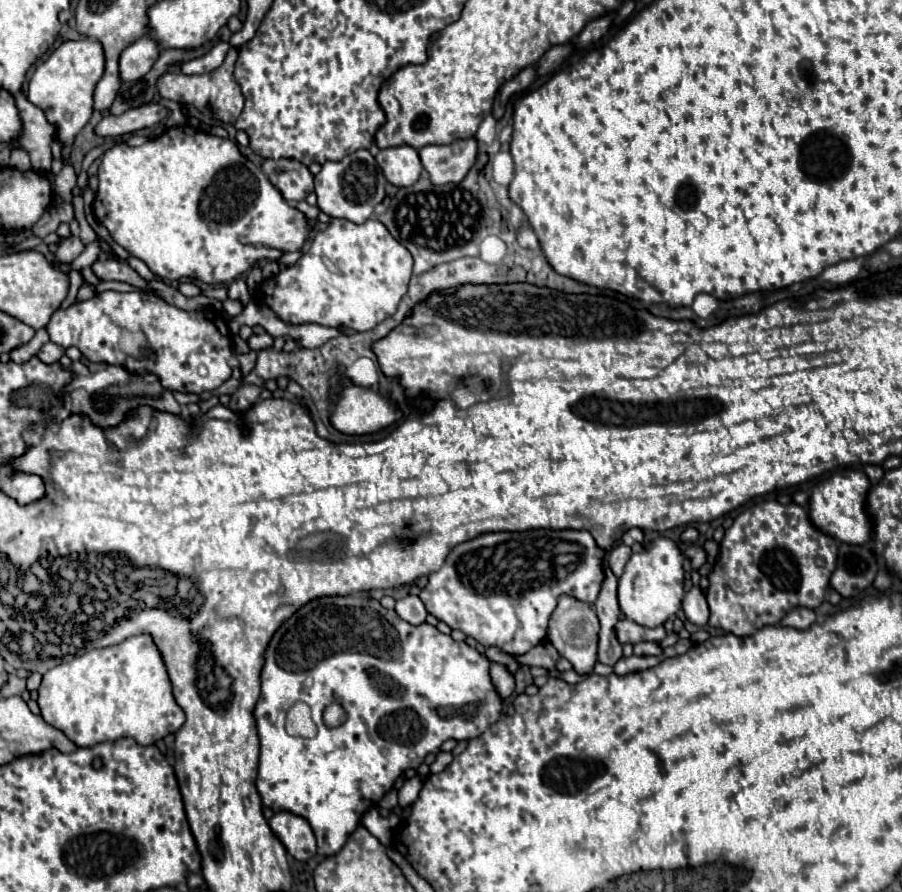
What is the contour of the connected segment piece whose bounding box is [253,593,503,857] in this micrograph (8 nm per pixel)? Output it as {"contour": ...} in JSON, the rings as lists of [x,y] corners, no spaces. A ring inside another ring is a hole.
{"contour":[[[361,593],[305,603],[281,625],[265,649],[261,697],[253,711],[261,743],[255,786],[263,805],[275,813],[291,811],[307,819],[317,839],[317,853],[321,857],[335,855],[359,827],[363,813],[379,803],[405,769],[417,769],[447,739],[473,741],[501,719],[503,699],[489,677],[489,663],[465,641],[457,643],[427,623],[413,627],[395,611],[383,609],[379,601]],[[307,677],[313,677],[313,687],[305,687]],[[297,701],[309,703],[313,711],[319,727],[313,739],[291,737],[285,731],[285,715]],[[333,703],[343,707],[345,723],[327,727],[321,717]]]}

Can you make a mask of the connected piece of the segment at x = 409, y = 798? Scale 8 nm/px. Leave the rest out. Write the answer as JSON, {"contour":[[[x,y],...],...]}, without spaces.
{"contour":[[[416,775],[405,780],[404,785],[398,790],[398,805],[400,807],[405,808],[417,799],[425,779],[424,776]]]}

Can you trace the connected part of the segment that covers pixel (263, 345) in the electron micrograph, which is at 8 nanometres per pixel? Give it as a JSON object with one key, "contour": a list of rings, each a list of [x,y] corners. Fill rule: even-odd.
{"contour":[[[263,333],[263,335],[251,335],[251,337],[247,339],[247,345],[249,345],[249,349],[253,349],[253,351],[267,349],[267,347],[273,345],[273,337],[271,337],[269,333]]]}

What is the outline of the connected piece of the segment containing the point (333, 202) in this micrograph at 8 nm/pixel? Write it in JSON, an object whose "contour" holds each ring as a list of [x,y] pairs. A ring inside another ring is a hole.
{"contour":[[[359,149],[341,161],[327,161],[323,169],[315,175],[315,193],[317,205],[329,217],[341,217],[353,223],[365,223],[375,207],[385,199],[385,185],[387,179],[381,167],[375,161],[375,155],[367,149]]]}

